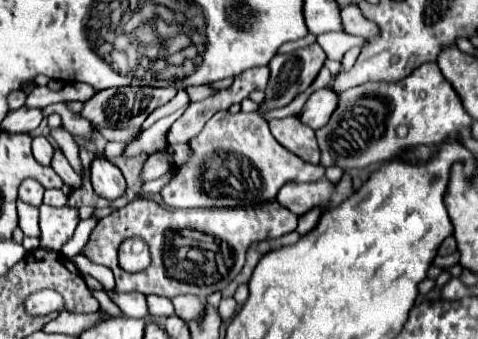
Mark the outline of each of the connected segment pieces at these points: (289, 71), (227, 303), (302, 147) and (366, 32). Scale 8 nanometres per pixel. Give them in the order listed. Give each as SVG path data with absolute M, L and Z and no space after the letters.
M311 44L291 54L277 54L269 62L269 82L265 88L265 100L259 104L259 114L283 108L293 102L293 98L305 92L317 78L325 62L325 52L319 44Z
M221 298L221 304L219 304L219 314L223 320L229 320L237 310L237 302L233 298Z
M297 116L269 120L269 128L273 138L283 144L289 152L297 154L309 164L319 164L319 148L315 140L315 132L305 126Z
M347 6L341 10L341 24L343 24L345 34L363 36L363 38L377 34L377 26L369 24L369 20L361 16L361 10L357 6Z

